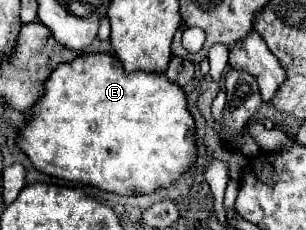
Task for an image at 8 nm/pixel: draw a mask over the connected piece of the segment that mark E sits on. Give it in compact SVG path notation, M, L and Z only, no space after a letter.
M81 54L73 62L59 64L55 68L55 72L51 72L51 76L45 82L45 96L39 100L37 106L33 106L31 120L27 122L27 126L23 128L23 132L19 136L19 146L29 156L33 166L37 170L49 174L49 176L71 180L71 182L91 184L91 186L97 186L99 190L121 194L121 196L141 196L141 194L153 194L159 188L171 186L185 172L189 172L189 168L195 166L195 162L197 162L197 142L195 142L193 134L195 134L195 120L193 120L193 116L187 108L187 96L185 96L183 88L173 84L165 74L149 74L149 72L127 74L117 56L111 56L111 54Z

